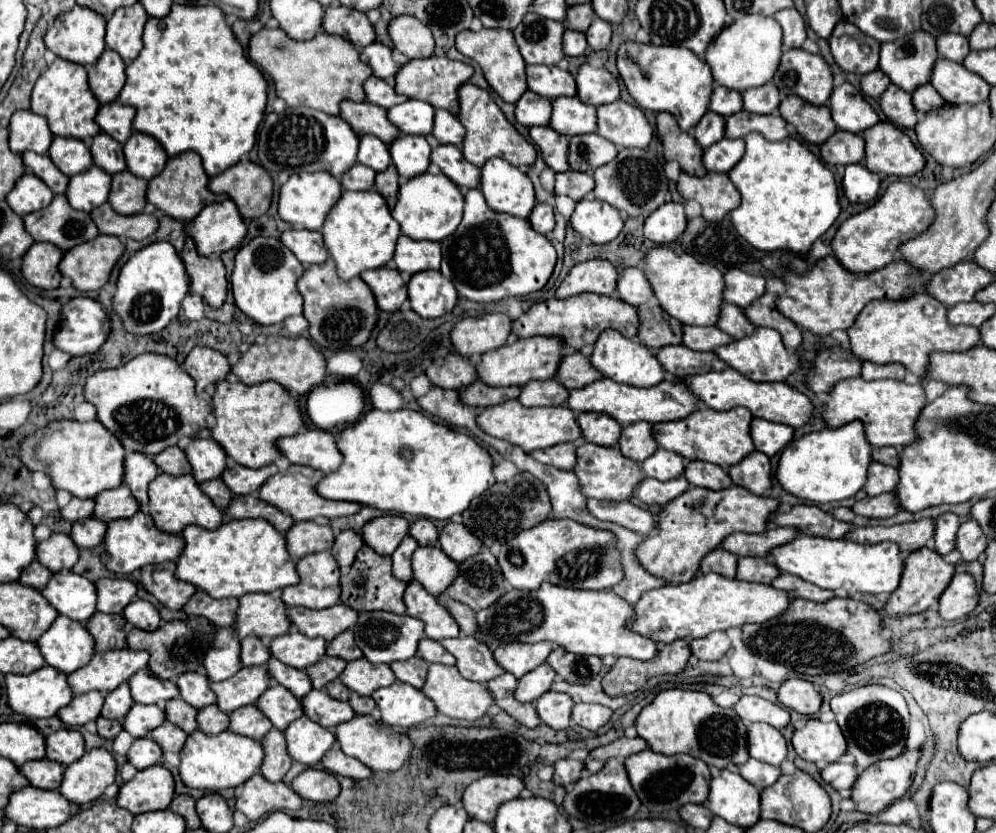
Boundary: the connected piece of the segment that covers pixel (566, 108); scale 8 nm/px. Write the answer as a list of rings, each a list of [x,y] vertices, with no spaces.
[[[558,97],[552,103],[550,127],[564,135],[584,135],[596,131],[596,107],[582,103],[578,97]]]

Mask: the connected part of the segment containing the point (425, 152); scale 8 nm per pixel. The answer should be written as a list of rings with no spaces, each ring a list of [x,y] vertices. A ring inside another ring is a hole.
[[[402,135],[390,145],[392,163],[396,165],[398,175],[406,179],[420,175],[428,169],[430,151],[432,147],[428,147],[426,137],[422,135]]]

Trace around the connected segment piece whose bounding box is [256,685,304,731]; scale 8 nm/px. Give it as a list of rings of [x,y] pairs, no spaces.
[[[272,685],[260,697],[260,701],[256,701],[256,705],[280,731],[284,731],[294,719],[304,715],[300,699],[294,697],[288,689],[282,689],[282,685]]]

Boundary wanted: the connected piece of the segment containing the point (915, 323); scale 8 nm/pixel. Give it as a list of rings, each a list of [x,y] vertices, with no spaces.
[[[926,293],[914,295],[906,301],[872,301],[872,303],[868,303],[860,311],[856,323],[848,329],[848,335],[850,335],[852,353],[862,357],[862,361],[870,359],[874,363],[902,363],[908,367],[908,371],[912,371],[920,379],[926,377],[926,371],[928,371],[926,367],[930,367],[930,353],[934,353],[934,351],[966,351],[980,343],[980,331],[976,327],[950,325],[946,307]]]

